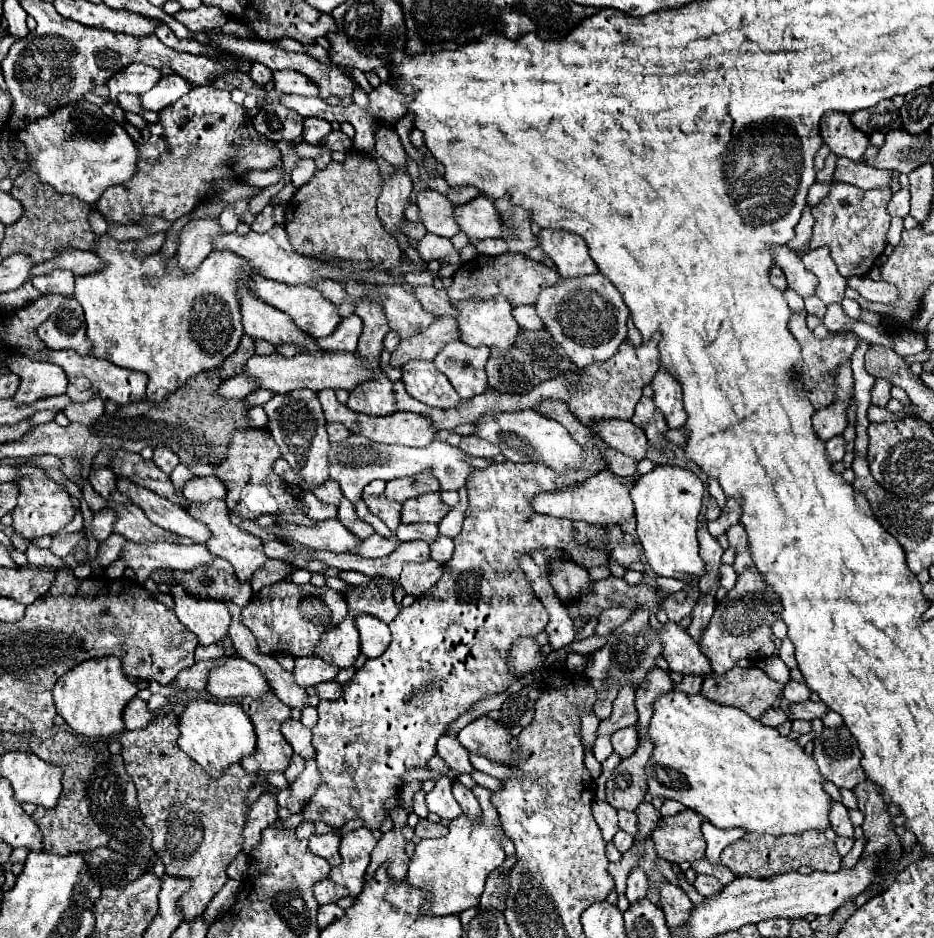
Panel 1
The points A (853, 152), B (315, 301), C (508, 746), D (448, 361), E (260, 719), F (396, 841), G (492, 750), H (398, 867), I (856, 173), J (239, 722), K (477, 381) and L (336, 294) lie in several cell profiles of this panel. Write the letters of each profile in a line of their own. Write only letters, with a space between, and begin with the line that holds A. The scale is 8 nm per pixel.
A
B
C G
D K
E
F H
I
J
L

